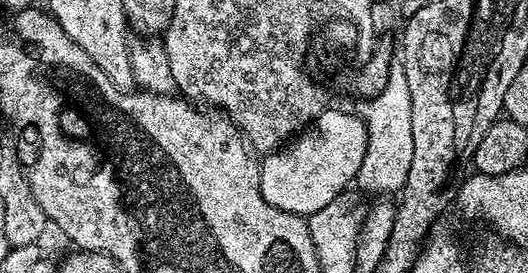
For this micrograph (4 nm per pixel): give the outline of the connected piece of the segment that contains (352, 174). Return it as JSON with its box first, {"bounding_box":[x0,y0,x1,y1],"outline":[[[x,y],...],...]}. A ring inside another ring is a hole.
{"bounding_box":[260,110,367,217],"outline":[[[324,110],[307,129],[279,149],[263,156],[260,163],[260,188],[267,203],[283,211],[309,217],[349,190],[348,182],[350,185],[355,180],[366,153],[367,129],[360,115],[352,111],[332,110]]]}

